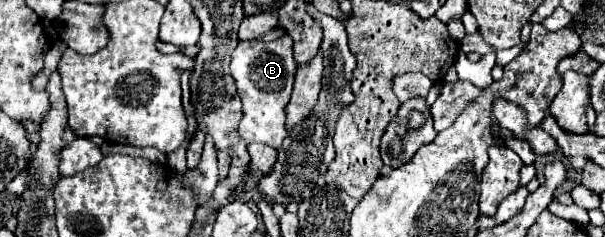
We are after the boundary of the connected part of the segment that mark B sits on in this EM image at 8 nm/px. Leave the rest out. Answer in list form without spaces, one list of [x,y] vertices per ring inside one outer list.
[[[287,33],[275,41],[239,41],[231,55],[231,75],[237,83],[237,93],[243,101],[243,119],[239,123],[239,135],[247,143],[263,143],[279,149],[285,131],[285,105],[289,103],[295,75],[295,59],[291,53],[291,37]]]

